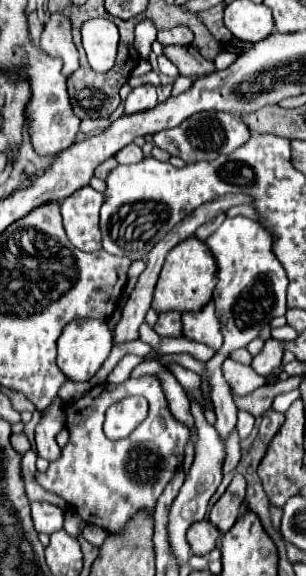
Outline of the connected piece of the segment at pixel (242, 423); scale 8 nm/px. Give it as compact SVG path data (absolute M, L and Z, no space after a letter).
M238 411L237 414L237 431L238 431L238 435L239 438L241 440L247 438L253 427L254 427L254 423L255 423L255 417L252 416L250 413L246 412L246 411Z

